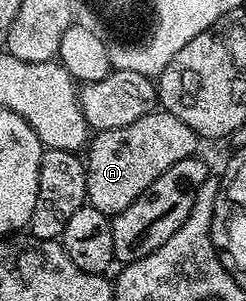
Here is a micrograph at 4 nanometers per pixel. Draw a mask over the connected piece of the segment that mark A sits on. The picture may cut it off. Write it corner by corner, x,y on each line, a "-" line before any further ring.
162,110
145,114
145,118
129,122
129,126
95,132
85,152
87,204
107,216
117,215
138,196
145,194
149,186
153,186
153,182
157,182
157,178
169,170
169,166
177,166
177,162
192,159
198,144
201,144
200,137
189,130
181,118
173,118
173,114

